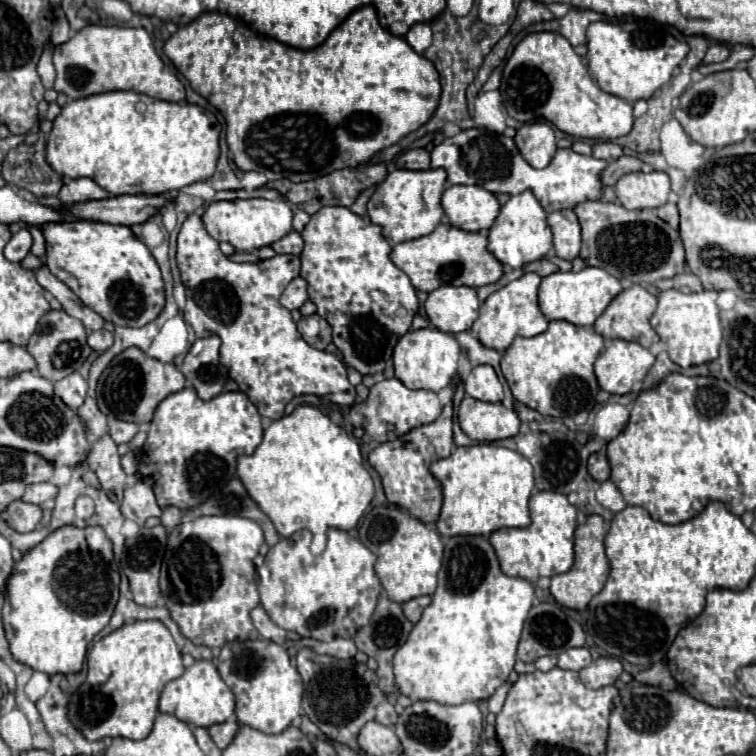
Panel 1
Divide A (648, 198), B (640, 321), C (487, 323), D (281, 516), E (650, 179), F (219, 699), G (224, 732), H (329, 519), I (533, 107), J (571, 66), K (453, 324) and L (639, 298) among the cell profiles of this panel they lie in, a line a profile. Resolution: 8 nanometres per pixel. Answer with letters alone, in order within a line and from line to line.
A E
B L
C
D H
F
G
I J
K

